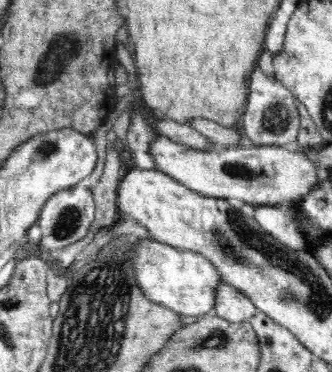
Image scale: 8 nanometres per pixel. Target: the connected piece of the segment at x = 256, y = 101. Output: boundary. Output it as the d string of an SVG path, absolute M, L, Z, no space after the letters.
M258 67L253 68L248 78L248 96L240 125L243 135L255 146L287 145L296 141L300 125L292 93L273 74L265 74Z

